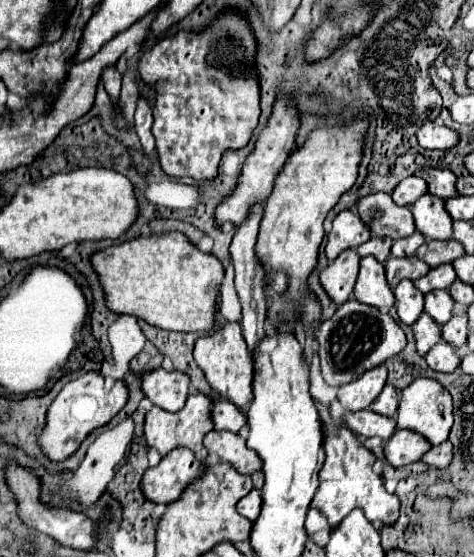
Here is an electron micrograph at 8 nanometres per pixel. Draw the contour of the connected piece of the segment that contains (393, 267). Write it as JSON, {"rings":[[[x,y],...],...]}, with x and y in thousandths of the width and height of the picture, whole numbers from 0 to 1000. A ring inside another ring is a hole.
{"rings":[[[878,458],[869,461],[819,461],[819,469],[810,469],[810,487],[814,487],[814,504],[819,512],[831,519],[848,501],[865,501],[878,504],[886,497],[895,497],[907,479],[895,476],[895,469],[886,469]]]}

